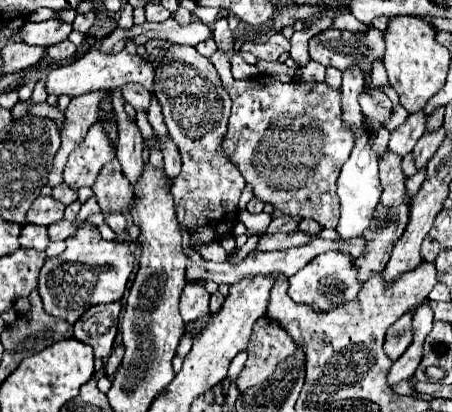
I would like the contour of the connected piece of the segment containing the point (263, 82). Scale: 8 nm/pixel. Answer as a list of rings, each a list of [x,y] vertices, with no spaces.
[[[216,51],[210,61],[232,97],[232,115],[222,149],[240,169],[246,183],[254,187],[254,195],[290,217],[314,219],[320,227],[334,229],[340,219],[336,179],[340,175],[340,165],[350,157],[354,145],[352,131],[340,121],[340,89],[332,89],[328,83],[282,83],[262,73],[250,81],[238,81],[230,73],[230,59],[226,53]]]

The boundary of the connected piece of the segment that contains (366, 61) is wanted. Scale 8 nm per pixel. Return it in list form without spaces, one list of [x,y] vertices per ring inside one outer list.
[[[368,27],[364,35],[340,29],[328,29],[314,35],[308,41],[310,59],[324,67],[336,67],[344,71],[348,65],[358,63],[364,71],[374,59],[384,57],[384,33],[376,27]]]

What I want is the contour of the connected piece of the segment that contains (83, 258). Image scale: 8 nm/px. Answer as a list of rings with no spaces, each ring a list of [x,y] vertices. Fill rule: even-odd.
[[[84,223],[72,237],[66,239],[66,251],[56,257],[48,257],[40,269],[38,291],[44,309],[68,323],[76,323],[78,317],[92,305],[120,301],[132,269],[134,255],[126,243],[106,241],[94,225]]]

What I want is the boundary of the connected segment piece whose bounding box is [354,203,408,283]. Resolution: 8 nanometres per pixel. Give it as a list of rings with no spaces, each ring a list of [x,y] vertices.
[[[382,203],[376,205],[376,213],[372,215],[370,227],[362,233],[362,237],[366,239],[366,251],[362,257],[354,259],[360,283],[366,283],[372,277],[372,273],[382,273],[384,265],[388,263],[392,247],[404,233],[406,225],[408,205],[396,207],[386,207]]]

